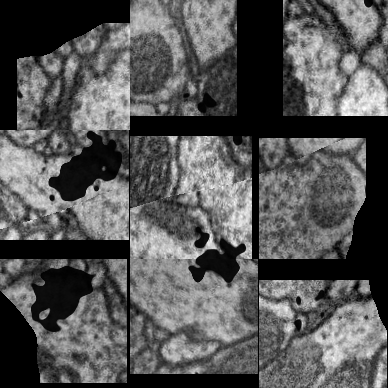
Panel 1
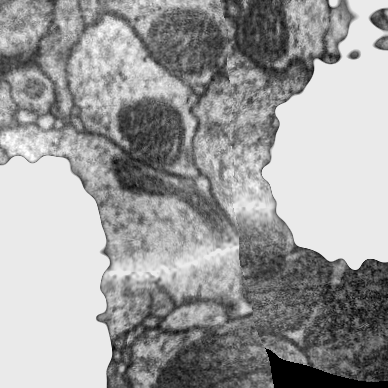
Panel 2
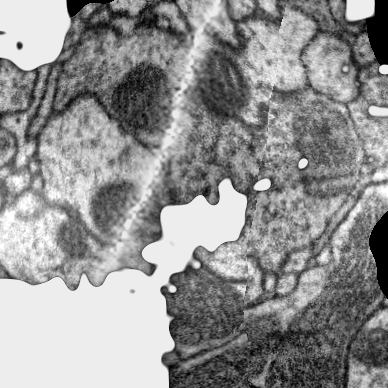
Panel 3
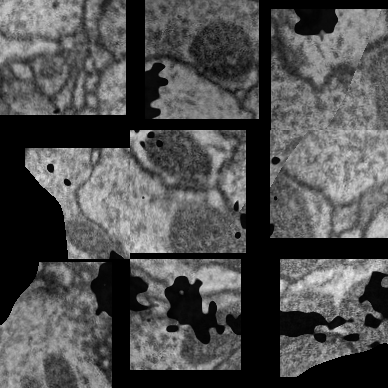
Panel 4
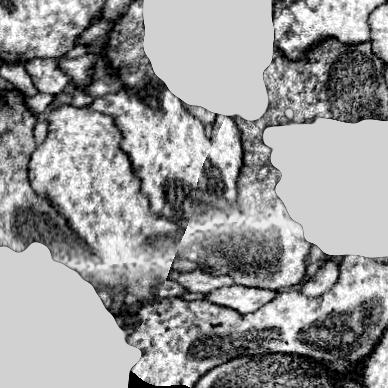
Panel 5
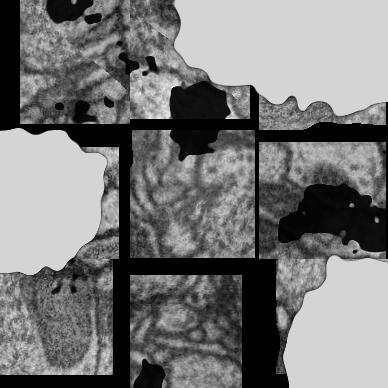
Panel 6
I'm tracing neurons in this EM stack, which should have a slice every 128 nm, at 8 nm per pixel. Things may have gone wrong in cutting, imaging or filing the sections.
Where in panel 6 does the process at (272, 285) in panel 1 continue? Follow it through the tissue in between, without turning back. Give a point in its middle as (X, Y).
(6, 304)

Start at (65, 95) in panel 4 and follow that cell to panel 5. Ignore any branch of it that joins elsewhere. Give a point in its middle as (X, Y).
(40, 104)

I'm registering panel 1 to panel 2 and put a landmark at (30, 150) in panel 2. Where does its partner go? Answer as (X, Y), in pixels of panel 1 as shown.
(18, 172)

